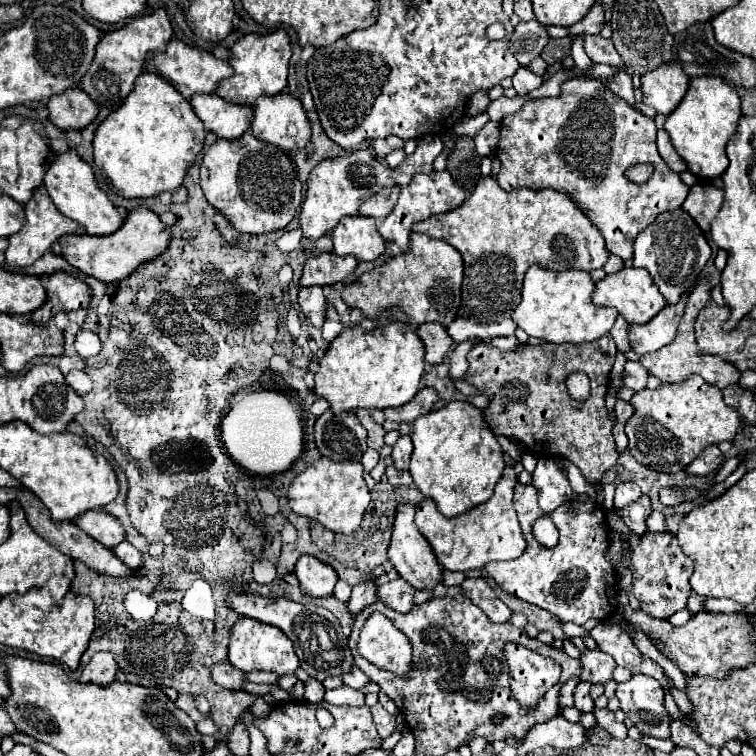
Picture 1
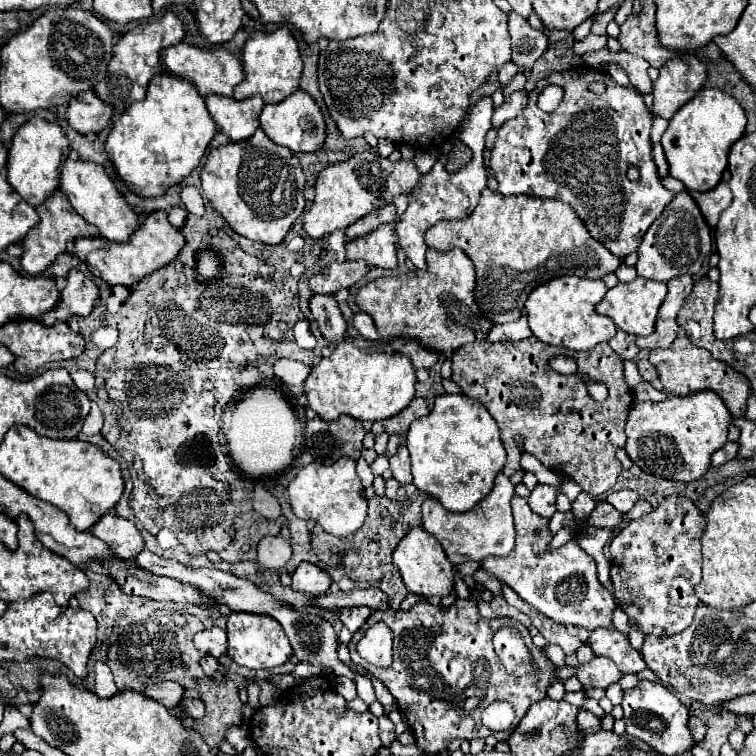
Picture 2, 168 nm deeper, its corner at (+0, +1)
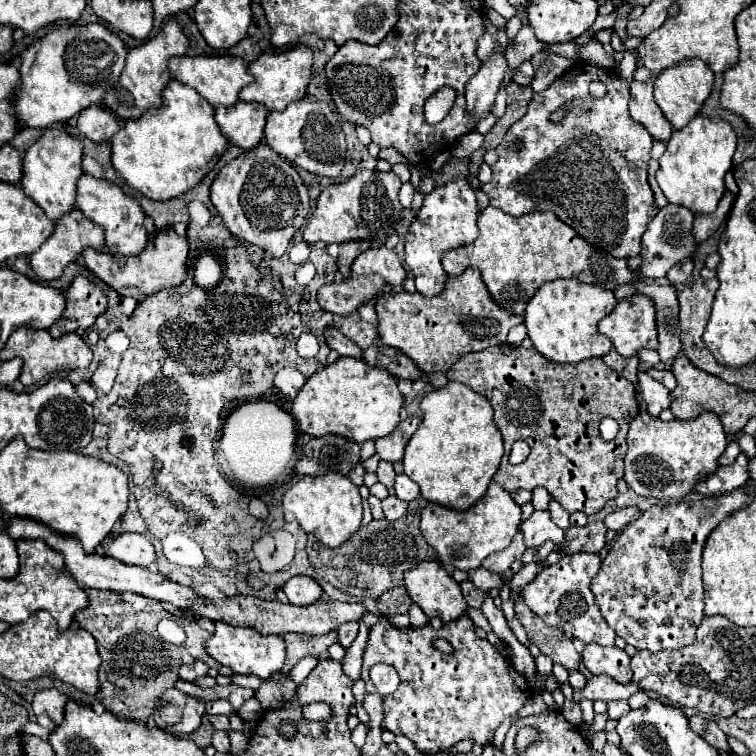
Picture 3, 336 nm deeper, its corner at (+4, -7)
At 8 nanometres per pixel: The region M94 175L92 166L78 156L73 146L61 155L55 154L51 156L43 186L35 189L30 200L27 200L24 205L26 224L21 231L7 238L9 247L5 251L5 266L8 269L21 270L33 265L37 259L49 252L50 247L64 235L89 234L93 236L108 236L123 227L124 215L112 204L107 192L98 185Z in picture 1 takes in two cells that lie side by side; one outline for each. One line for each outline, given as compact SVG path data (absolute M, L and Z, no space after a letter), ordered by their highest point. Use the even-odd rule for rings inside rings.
M72 146L61 155L51 156L44 177L43 188L45 188L47 195L52 198L56 208L63 215L67 215L70 219L81 223L87 234L93 236L112 235L120 227L123 227L125 217L112 204L107 192L98 185L94 175L92 166L87 161L83 161L75 151L75 147Z
M43 186L34 190L32 197L24 205L24 212L26 214L26 224L21 231L7 238L9 247L5 251L5 266L8 269L21 270L33 265L37 259L49 252L50 247L64 235L87 234L85 227L81 223L70 219L67 215L63 215L56 208L52 198L47 195Z

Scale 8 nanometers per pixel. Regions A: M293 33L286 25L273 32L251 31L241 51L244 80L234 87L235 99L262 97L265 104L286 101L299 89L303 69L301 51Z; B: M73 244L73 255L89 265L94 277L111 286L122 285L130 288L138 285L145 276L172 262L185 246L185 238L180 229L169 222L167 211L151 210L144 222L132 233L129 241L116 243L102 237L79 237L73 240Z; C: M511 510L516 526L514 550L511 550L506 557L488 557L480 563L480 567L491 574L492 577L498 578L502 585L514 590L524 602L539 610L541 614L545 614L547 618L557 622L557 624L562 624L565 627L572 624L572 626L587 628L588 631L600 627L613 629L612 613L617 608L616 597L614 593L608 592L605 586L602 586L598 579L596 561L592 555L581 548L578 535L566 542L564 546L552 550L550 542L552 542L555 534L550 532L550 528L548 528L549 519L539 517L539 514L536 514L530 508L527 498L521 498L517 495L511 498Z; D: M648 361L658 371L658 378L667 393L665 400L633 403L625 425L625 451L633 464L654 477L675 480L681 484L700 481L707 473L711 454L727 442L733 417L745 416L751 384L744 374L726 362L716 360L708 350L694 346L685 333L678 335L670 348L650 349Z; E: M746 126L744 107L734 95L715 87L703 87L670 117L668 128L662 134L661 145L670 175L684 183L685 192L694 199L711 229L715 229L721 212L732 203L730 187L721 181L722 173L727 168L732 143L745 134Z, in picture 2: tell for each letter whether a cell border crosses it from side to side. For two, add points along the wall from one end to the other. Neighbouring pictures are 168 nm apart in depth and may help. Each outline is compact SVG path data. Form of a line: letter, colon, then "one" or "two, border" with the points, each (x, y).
A: one
B: one
C: one
D: two, border (667, 393), (686, 395), (698, 389), (711, 389), (723, 402), (732, 417)
E: two, border (721, 181), (706, 191), (686, 189)

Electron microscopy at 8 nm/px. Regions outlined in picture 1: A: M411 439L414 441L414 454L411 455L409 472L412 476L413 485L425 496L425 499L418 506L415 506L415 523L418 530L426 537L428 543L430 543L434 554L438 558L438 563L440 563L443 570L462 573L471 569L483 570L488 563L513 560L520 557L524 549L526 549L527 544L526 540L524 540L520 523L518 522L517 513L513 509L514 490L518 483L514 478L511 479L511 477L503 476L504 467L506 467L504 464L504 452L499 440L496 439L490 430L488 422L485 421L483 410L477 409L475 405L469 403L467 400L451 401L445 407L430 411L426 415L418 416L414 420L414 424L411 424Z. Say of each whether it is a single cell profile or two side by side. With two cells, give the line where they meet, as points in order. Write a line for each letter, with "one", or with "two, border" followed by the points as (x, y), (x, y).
A: two, border (503, 476), (484, 502), (456, 516), (446, 516), (428, 497), (425, 498)

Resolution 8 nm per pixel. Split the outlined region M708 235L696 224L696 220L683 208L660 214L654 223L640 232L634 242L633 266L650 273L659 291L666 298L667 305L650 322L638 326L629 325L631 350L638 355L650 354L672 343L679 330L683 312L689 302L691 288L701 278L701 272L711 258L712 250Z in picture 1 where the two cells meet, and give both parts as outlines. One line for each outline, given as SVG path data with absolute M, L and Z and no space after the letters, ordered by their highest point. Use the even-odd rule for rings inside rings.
M683 208L660 214L654 223L640 232L634 242L633 266L650 273L667 304L680 300L682 293L691 290L701 278L701 272L711 258L708 235L696 224L696 220Z
M691 290L684 291L679 301L667 304L650 322L641 326L629 325L631 350L641 356L672 343L679 330L679 323L689 302L690 293Z

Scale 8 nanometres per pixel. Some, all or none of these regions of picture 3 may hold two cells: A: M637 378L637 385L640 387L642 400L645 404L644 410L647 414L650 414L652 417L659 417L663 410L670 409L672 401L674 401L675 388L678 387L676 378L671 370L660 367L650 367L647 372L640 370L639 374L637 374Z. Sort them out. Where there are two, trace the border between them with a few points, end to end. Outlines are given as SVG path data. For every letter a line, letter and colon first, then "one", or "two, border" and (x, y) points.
A: two, border (646, 373), (660, 382), (673, 392)

